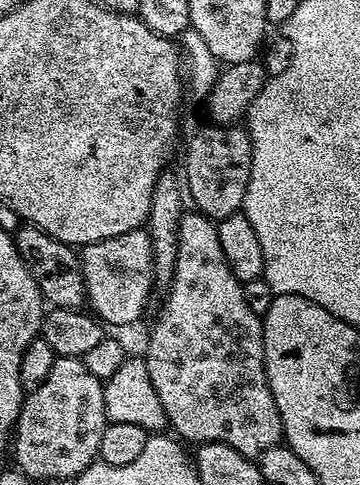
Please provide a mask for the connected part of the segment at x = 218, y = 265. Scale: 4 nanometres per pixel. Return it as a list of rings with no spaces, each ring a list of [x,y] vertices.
[[[185,213],[180,218],[178,261],[167,291],[164,312],[148,335],[148,352],[143,352],[142,358],[150,369],[150,385],[154,385],[166,409],[168,427],[189,444],[225,443],[255,460],[277,446],[284,434],[264,368],[264,324],[261,316],[246,305],[244,284],[230,273],[226,253],[218,245],[216,223],[205,215]]]

